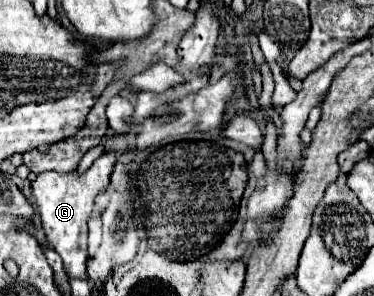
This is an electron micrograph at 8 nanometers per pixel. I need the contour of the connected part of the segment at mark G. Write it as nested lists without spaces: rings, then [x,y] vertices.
[[[104,153],[98,157],[92,167],[84,173],[54,173],[44,171],[32,181],[32,193],[36,199],[36,209],[42,219],[42,229],[48,241],[54,245],[54,251],[62,257],[68,277],[86,279],[86,259],[88,259],[88,219],[92,215],[94,199],[110,183],[110,173],[116,163],[116,153]]]

